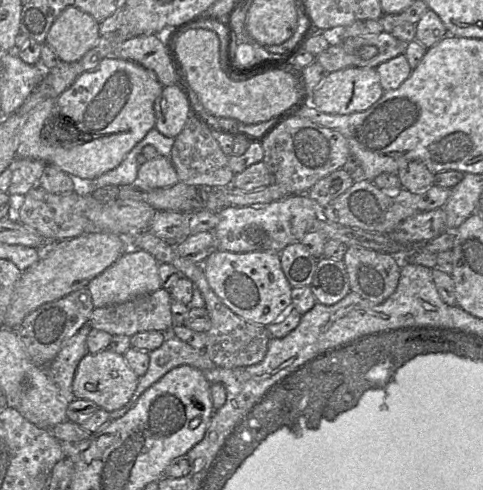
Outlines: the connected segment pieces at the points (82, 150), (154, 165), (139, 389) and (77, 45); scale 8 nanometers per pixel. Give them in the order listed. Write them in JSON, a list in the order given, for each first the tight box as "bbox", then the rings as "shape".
[{"bbox":[16,56,164,182],"shape":[[[109,56],[93,70],[82,73],[58,97],[39,104],[24,122],[16,151],[17,159],[38,159],[52,164],[77,182],[92,180],[116,168],[125,156],[155,127],[154,102],[164,86],[153,72],[132,61]]]},{"bbox":[137,155,179,188],"shape":[[[159,155],[139,166],[137,181],[149,188],[166,188],[178,183],[179,178],[169,157]]]},{"bbox":[126,335,216,413],"shape":[[[168,335],[163,344],[149,352],[149,366],[146,373],[139,378],[138,385],[127,402],[126,413],[135,405],[139,397],[150,386],[161,379],[171,369],[180,365],[189,365],[206,373],[216,365],[204,349],[196,349],[188,343]]]},{"bbox":[45,7,100,63],"shape":[[[67,7],[52,24],[45,44],[49,45],[63,63],[80,60],[89,50],[95,47],[100,38],[99,24],[91,15],[75,7]]]}]

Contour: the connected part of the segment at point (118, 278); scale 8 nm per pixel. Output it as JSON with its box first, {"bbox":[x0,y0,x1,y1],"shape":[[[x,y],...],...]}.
{"bbox":[88,249,161,308],"shape":[[[128,249],[109,268],[88,283],[93,306],[101,308],[119,304],[158,290],[161,288],[158,266],[159,262],[148,252]]]}

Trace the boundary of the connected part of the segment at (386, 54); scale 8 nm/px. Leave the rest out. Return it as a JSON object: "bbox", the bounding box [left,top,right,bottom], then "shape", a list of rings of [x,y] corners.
{"bbox":[341,29,407,68],"shape":[[[389,29],[377,34],[366,34],[341,39],[345,52],[351,56],[351,66],[376,68],[405,53],[407,42],[394,37]]]}

